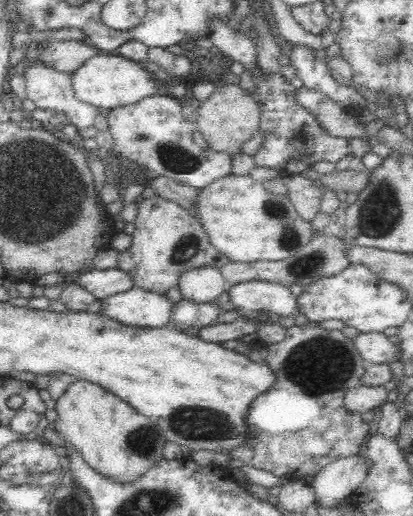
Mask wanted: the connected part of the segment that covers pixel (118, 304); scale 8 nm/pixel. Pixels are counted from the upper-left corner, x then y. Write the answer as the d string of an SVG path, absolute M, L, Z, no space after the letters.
M136 286L130 289L106 299L98 299L87 312L102 312L127 325L170 327L175 310L172 298L165 293L146 291Z

